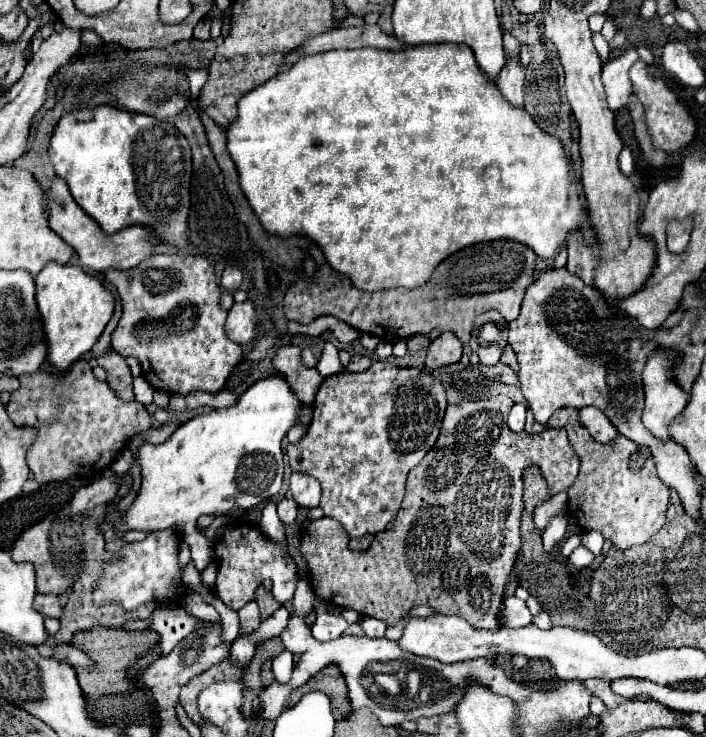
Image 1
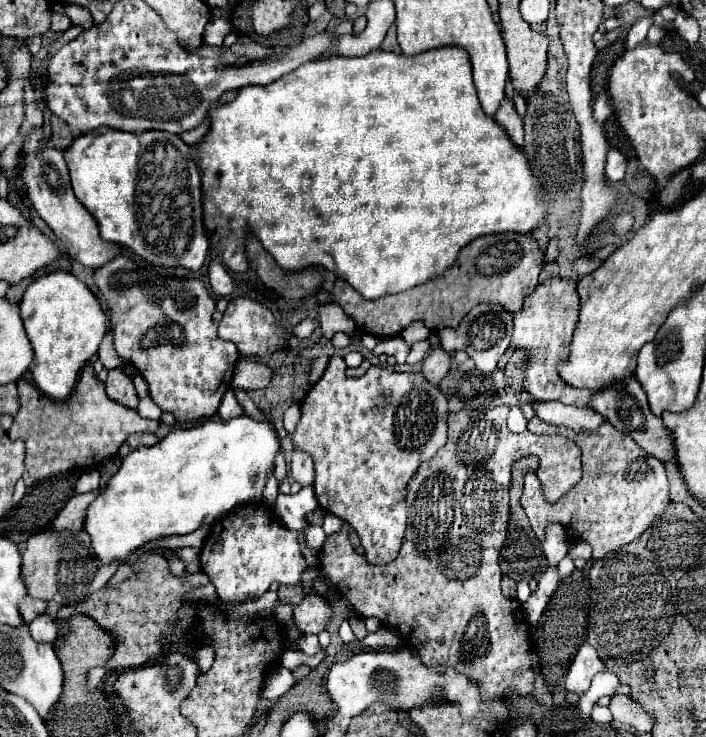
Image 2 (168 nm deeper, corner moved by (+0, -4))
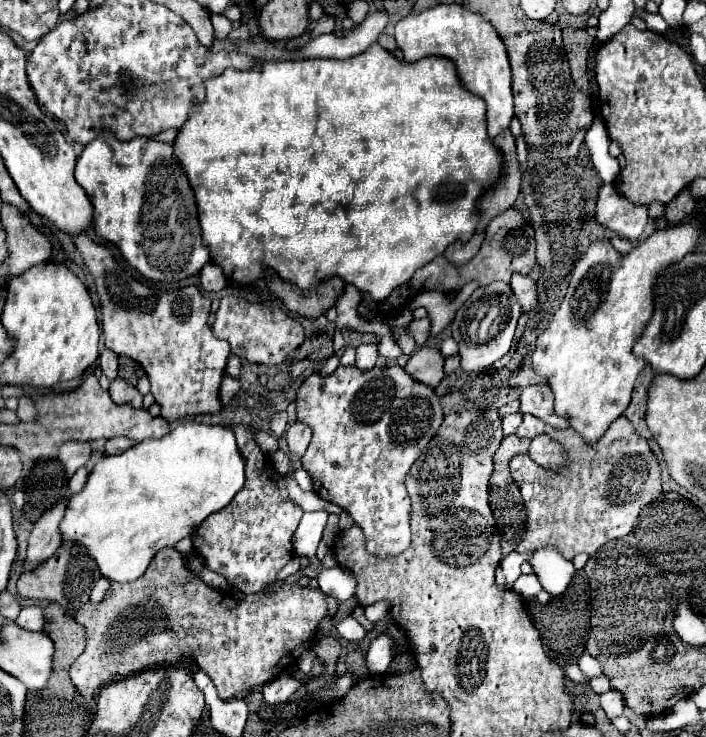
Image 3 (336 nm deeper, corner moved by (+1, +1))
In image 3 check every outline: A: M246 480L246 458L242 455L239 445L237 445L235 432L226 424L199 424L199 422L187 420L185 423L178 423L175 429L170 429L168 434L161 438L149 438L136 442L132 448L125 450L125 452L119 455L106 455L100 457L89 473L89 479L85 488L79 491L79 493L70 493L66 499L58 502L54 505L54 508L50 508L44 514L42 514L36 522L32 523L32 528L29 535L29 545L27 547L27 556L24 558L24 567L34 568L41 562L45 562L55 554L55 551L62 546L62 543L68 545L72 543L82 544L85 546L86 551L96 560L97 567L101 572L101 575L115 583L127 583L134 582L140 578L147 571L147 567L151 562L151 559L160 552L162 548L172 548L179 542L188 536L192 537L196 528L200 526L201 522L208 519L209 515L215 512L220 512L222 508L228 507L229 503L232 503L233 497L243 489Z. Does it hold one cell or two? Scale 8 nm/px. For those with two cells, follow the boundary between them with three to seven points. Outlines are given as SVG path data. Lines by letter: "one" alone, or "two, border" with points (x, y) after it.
A: two, border (67, 498), (64, 516), (58, 526), (63, 542)

